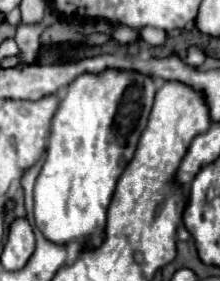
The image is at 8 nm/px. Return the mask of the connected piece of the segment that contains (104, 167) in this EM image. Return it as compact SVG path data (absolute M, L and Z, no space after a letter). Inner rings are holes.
M107 70L97 76L83 74L73 84L67 86L67 94L51 122L47 138L47 156L35 180L33 192L35 226L43 232L43 236L49 242L59 246L79 242L81 250L93 250L101 244L101 240L105 238L107 208L113 198L115 184L137 150L139 136L147 126L153 98L155 98L153 80L137 72ZM119 102L121 102L121 118L119 118ZM117 118L119 118L119 136L117 136Z

